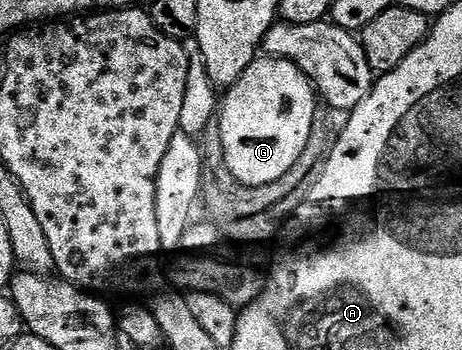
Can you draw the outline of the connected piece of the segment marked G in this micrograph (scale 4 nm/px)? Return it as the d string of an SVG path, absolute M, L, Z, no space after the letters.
M256 58L224 96L217 112L221 142L237 182L264 186L287 174L309 140L317 109L317 93L307 75L291 60Z

